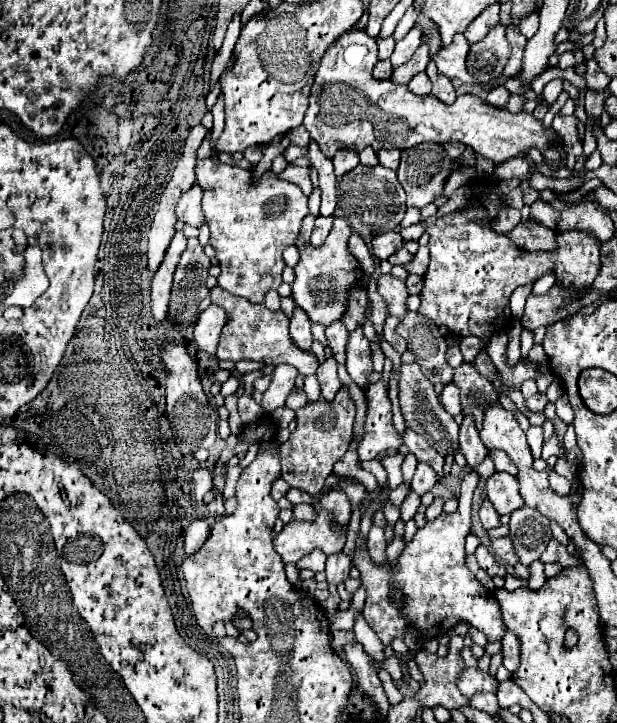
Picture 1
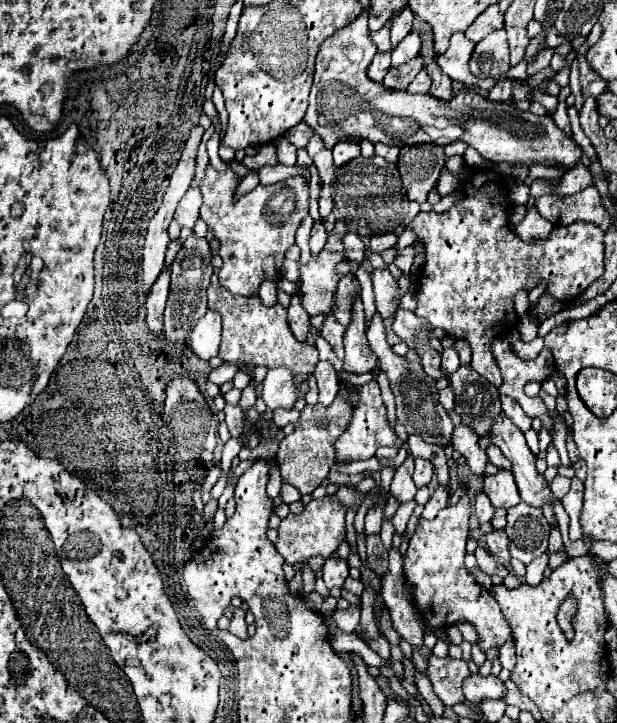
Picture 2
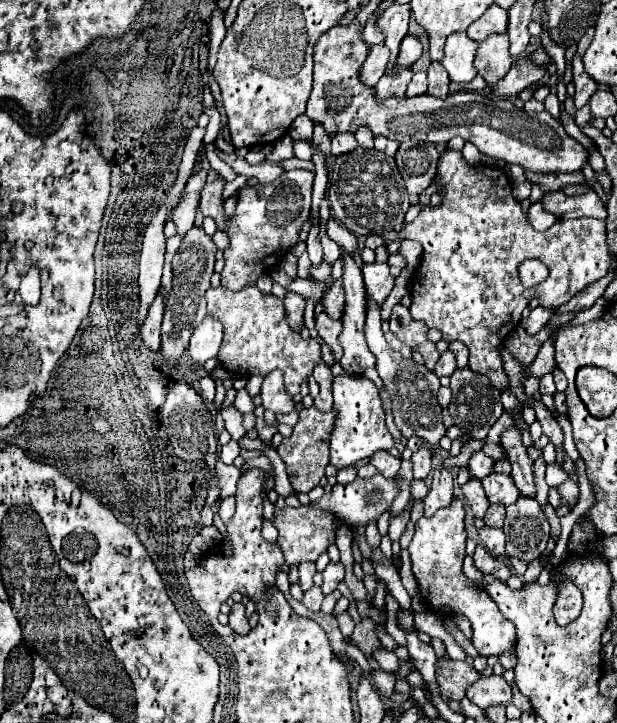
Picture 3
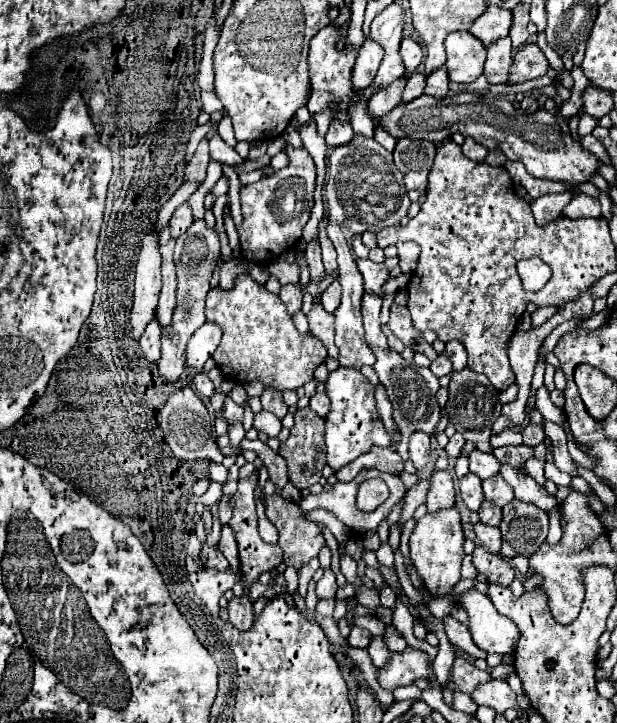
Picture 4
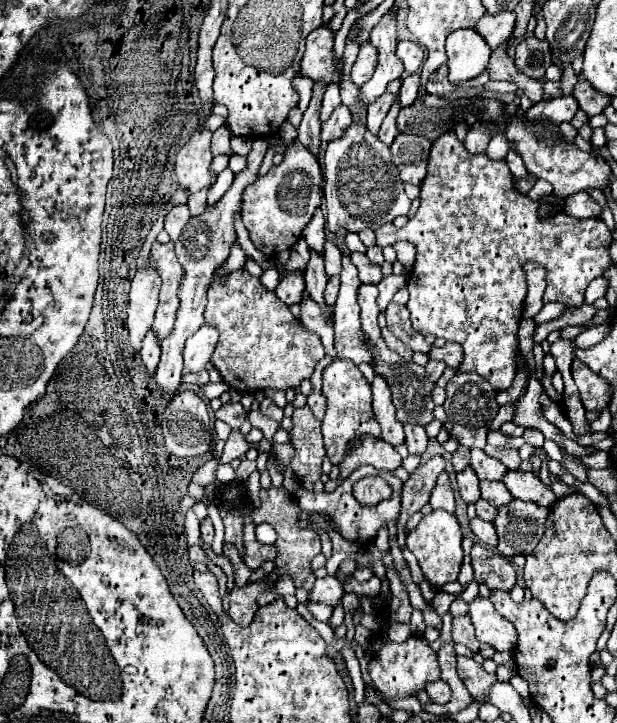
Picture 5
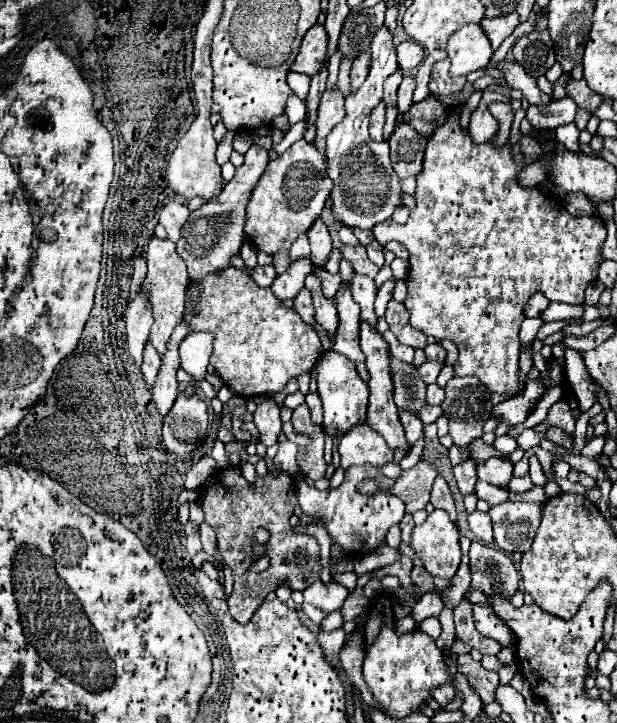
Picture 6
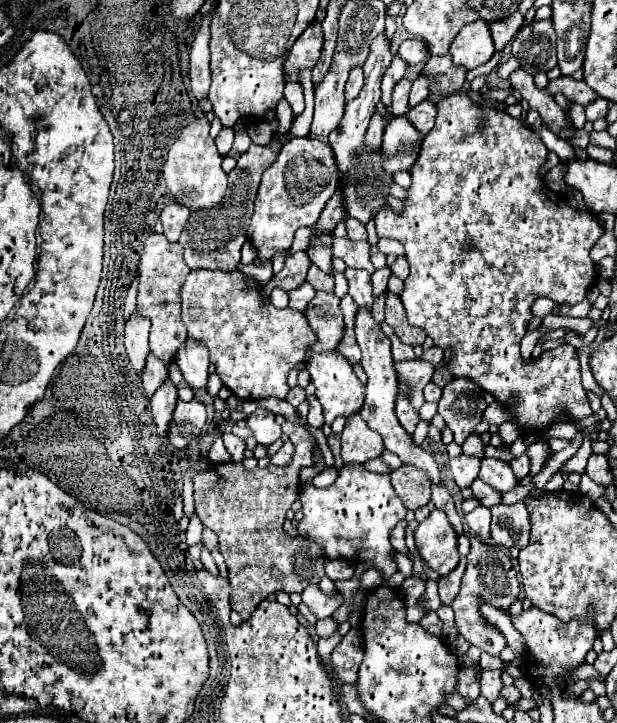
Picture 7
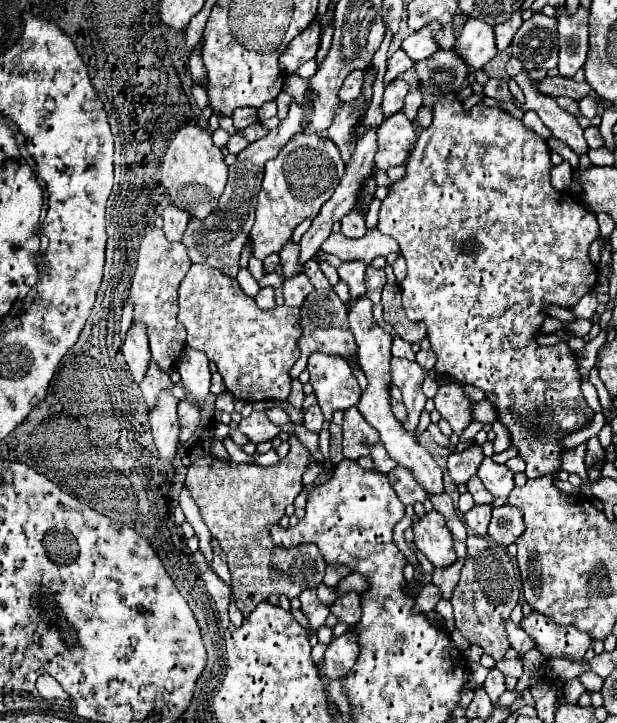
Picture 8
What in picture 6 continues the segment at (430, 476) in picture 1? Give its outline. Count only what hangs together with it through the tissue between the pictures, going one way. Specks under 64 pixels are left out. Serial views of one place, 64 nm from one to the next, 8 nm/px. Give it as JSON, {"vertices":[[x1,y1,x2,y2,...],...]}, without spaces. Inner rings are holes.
{"vertices":[[404,408,404,412,398,412,398,414,400,414,400,422,402,422,404,430,406,430,408,442,414,444,414,442,420,438,422,428,424,428,422,422,420,422,420,418,418,418,414,412,408,412,408,408]]}

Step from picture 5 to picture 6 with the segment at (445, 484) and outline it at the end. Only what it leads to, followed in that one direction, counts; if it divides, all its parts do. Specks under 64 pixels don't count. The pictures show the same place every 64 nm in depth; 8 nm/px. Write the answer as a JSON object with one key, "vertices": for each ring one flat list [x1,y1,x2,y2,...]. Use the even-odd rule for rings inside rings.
{"vertices":[[438,476,438,478,434,480,432,500,430,500,430,502,434,504,434,508,446,510,448,516,450,516,454,522,458,522,458,516,456,516,456,510,454,510,454,498,452,498,452,494,450,494,450,490,448,490,448,484,446,484,446,480,444,480,442,476]]}

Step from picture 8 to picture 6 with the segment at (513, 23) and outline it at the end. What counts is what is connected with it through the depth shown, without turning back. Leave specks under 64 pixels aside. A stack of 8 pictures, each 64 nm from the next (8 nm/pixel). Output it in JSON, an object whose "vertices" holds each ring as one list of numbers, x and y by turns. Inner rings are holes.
{"vertices":[[516,12,500,16,500,18,484,18,482,28,486,32,486,36,490,38,492,50,498,50,500,44,514,32,514,28,520,24,520,16]]}

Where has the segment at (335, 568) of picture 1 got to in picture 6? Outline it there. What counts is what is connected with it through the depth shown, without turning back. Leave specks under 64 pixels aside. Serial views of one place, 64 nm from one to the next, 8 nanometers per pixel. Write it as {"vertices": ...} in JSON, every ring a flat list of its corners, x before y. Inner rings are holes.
{"vertices":[[314,582,302,594,304,594,304,602,310,602,312,606,330,614,342,606,342,602,348,596,348,588,336,582,330,582,328,586,322,582]]}

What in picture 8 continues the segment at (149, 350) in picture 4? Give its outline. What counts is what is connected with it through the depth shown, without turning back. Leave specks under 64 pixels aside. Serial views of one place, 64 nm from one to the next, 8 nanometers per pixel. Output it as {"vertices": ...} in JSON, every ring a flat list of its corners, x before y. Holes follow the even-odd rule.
{"vertices":[[150,362,148,374,144,376,144,380,140,384,140,390,144,394,148,410,156,408,156,396,160,396,162,390,170,390,178,400,185,400,187,396,187,392,183,388,180,388,178,384,174,384,170,380,170,376,164,370,160,370,154,362]]}

